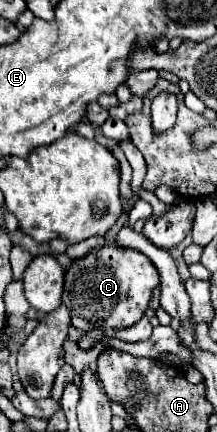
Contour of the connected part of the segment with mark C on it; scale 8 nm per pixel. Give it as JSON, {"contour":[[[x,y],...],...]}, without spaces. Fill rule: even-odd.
{"contour":[[[119,245],[91,249],[85,257],[75,259],[65,271],[63,303],[71,311],[71,323],[77,329],[89,327],[131,327],[137,323],[149,305],[151,291],[159,285],[157,267],[141,253]]]}

